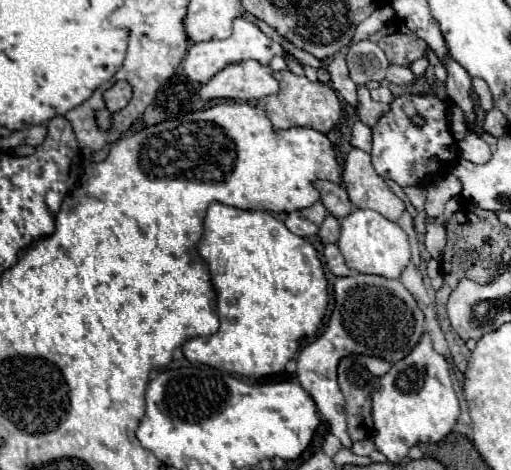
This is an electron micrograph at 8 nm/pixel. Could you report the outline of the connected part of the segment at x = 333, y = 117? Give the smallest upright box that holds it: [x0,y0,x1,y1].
[257,70,341,134]

